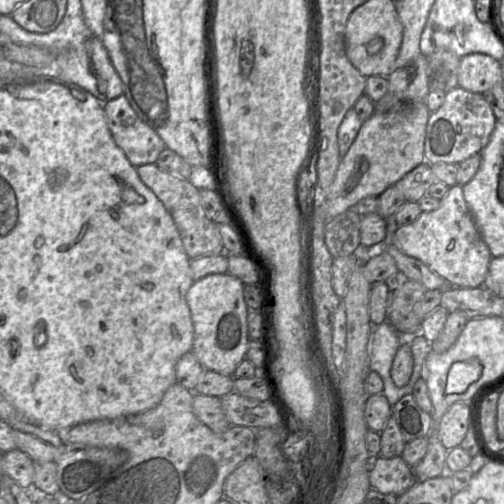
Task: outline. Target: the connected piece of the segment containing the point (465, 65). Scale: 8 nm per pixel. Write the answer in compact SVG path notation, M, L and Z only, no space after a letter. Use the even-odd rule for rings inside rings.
M471 53L460 58L459 87L484 94L497 83L502 83L500 61L483 53Z

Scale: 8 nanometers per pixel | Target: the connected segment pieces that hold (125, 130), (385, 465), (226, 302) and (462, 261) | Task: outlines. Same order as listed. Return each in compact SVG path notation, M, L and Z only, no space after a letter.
M124 93L101 103L111 135L129 162L134 167L155 163L160 152L166 147L165 143L139 118Z
M401 456L389 459L377 457L374 469L368 473L368 477L372 489L396 497L417 482L412 467Z
M229 273L206 275L193 281L186 293L194 328L191 352L206 370L232 376L245 358L248 344L248 307L243 296L244 284Z
M460 185L450 187L445 197L440 200L440 206L437 210L422 212L413 223L398 226L392 239L389 239L389 241L397 244L406 255L422 261L452 287L479 288L483 286L488 274L492 255L482 239L465 202L462 187Z

